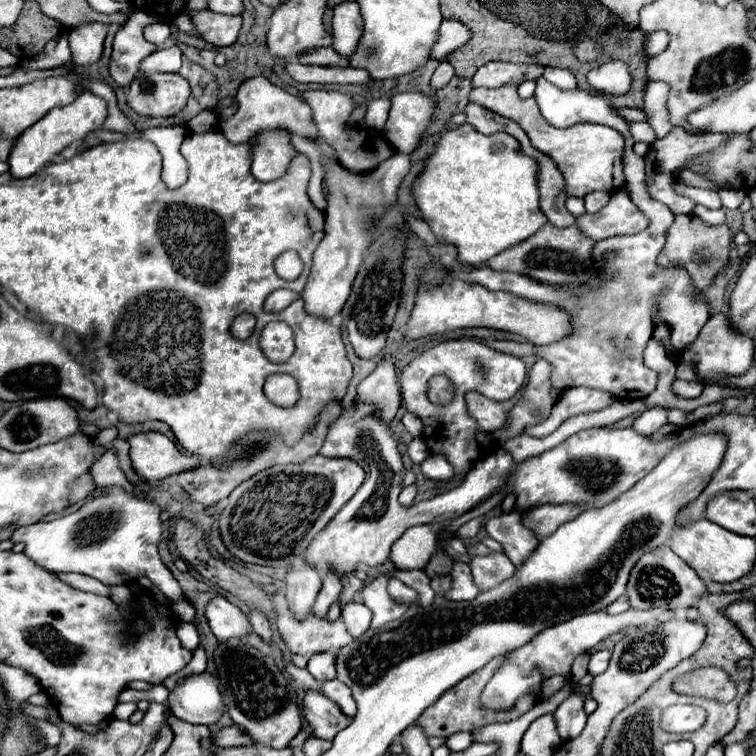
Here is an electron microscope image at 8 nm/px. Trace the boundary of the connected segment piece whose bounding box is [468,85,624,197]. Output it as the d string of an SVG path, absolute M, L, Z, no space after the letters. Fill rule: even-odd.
M504 85L498 89L472 89L468 99L472 103L478 103L502 117L514 119L528 135L530 143L550 155L558 169L562 171L566 179L568 195L584 197L592 191L608 191L614 193L624 185L624 171L622 171L622 151L624 151L624 137L606 125L592 125L592 123L580 123L572 125L568 129L556 129L552 127L540 113L536 99L528 97L522 99L516 91L516 85ZM620 155L620 159L616 159ZM618 163L618 165L616 165Z

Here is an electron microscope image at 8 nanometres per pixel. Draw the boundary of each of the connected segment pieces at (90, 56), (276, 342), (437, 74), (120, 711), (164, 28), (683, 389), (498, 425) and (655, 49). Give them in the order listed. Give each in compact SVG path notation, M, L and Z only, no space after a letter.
M84 23L70 31L70 49L74 65L90 65L100 59L106 29L108 25L104 23Z
M272 321L264 327L260 337L260 349L272 363L284 363L294 353L292 329L282 321Z
M442 63L442 65L434 71L434 77L432 77L432 89L434 89L434 91L442 89L442 87L452 79L452 75L454 75L454 67L448 65L448 63Z
M118 703L113 711L112 716L116 719L128 720L136 710L136 703Z
M152 23L144 29L144 37L154 43L156 47L162 47L166 43L166 39L170 37L170 27L168 23Z
M674 381L674 393L680 397L700 397L702 395L702 385L698 383L688 383L688 381Z
M524 389L518 391L518 395L514 395L508 401L492 401L492 399L486 399L478 391L470 391L470 393L466 393L466 403L468 403L470 415L478 421L480 429L492 433L492 431L506 427L508 413L516 405L520 395L524 395Z
M656 31L656 33L648 33L648 39L646 39L646 51L650 57L654 55L660 55L666 47L668 47L668 35L664 31Z

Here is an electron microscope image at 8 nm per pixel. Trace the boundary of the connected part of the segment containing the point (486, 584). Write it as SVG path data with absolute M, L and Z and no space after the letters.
M504 553L472 557L470 569L472 569L478 591L490 591L492 587L498 587L504 579L510 579L516 573L516 567Z

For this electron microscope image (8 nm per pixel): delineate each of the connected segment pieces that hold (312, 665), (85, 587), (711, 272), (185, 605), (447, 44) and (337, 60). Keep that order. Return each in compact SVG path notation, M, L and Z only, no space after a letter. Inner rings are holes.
M318 653L318 655L310 657L306 669L320 683L330 681L330 679L336 677L336 657L332 653Z
M60 573L58 575L62 581L72 583L72 587L82 589L82 591L90 591L90 593L98 593L104 597L110 597L110 587L106 587L104 583L100 583L98 579L92 579L88 575L78 575L78 573Z
M676 215L672 227L668 229L666 245L658 255L658 265L660 267L682 267L682 269L686 269L690 279L692 279L692 285L696 287L698 293L702 293L704 289L708 289L712 285L714 277L726 267L726 263L730 259L730 243L732 243L732 239L734 239L734 233L726 223L712 227L712 225L704 225L694 215ZM698 247L702 247L708 253L708 257L710 257L708 263L690 261L692 255L698 251Z
M185 599L173 602L172 609L180 621L192 621L195 616L194 607Z
M444 19L440 25L440 39L432 49L432 59L442 59L470 39L470 29L454 19Z
M318 47L316 51L308 51L300 55L298 61L306 65L324 65L324 67L338 67L338 65L346 67L348 65L348 57L342 57L332 47Z

